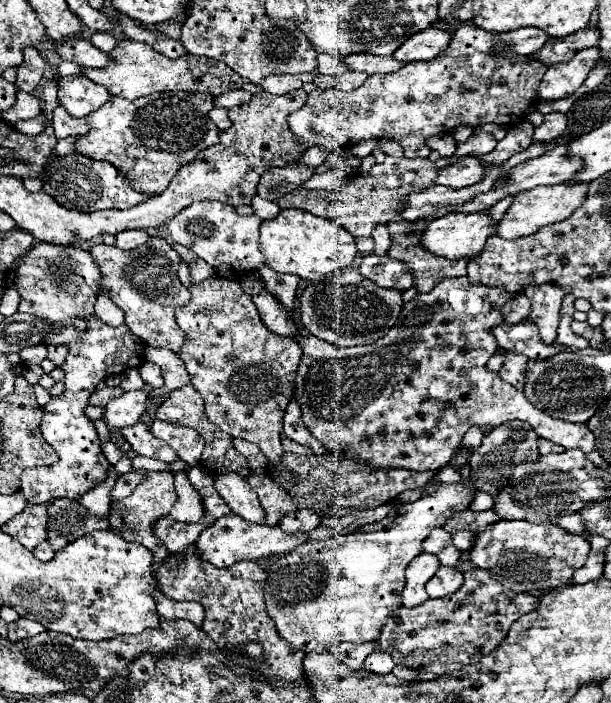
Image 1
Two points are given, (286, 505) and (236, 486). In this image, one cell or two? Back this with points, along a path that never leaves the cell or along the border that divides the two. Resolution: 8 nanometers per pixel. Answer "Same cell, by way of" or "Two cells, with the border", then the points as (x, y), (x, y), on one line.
Two cells, with the border (248, 478), (248, 483), (258, 494), (260, 505), (265, 513), (263, 524)

